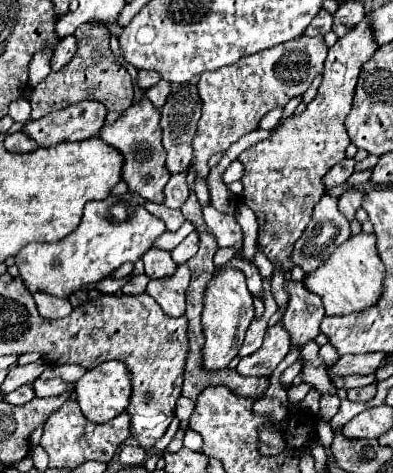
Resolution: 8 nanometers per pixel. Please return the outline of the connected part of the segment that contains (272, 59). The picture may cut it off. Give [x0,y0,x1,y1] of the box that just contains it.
[193,35,327,177]

